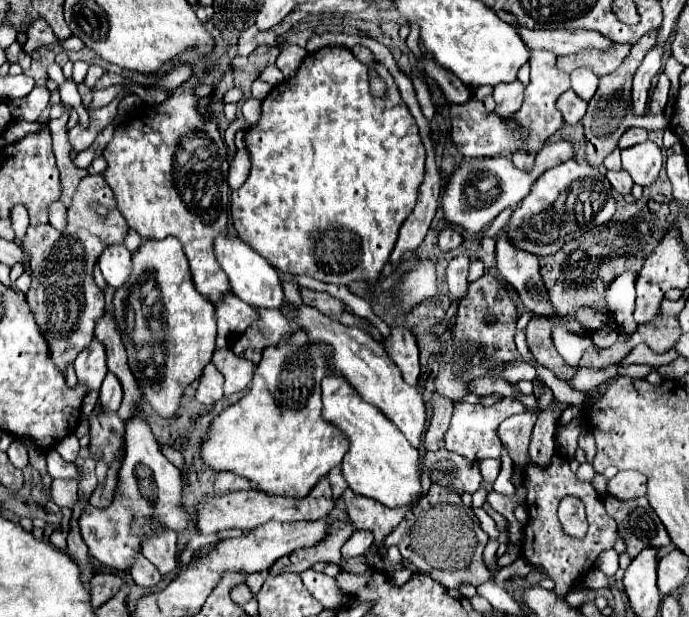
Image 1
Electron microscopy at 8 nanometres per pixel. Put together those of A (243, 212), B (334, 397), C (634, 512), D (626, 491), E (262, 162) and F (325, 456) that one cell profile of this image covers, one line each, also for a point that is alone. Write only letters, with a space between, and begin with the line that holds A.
A E
B
C
D
F

